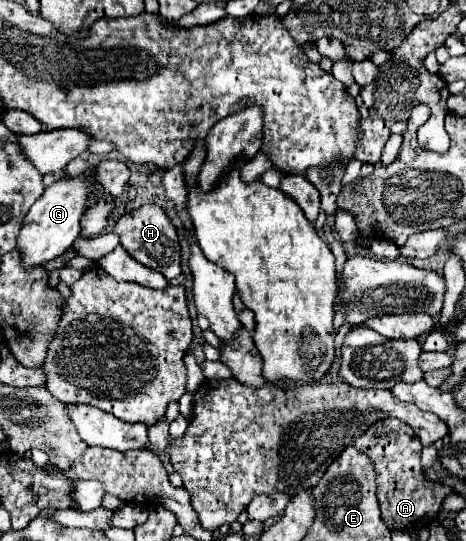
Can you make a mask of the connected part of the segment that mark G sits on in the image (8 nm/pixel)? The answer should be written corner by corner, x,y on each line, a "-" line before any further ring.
61,178
53,186
47,186
45,194
31,206
29,214
25,216
25,222
17,238
17,252
21,256
23,268
31,270
35,266
43,266
45,262
61,256
67,248
71,248
81,228
79,224
81,214
85,212
87,204
95,202
97,202
97,192
87,186
85,178
75,178
75,180

